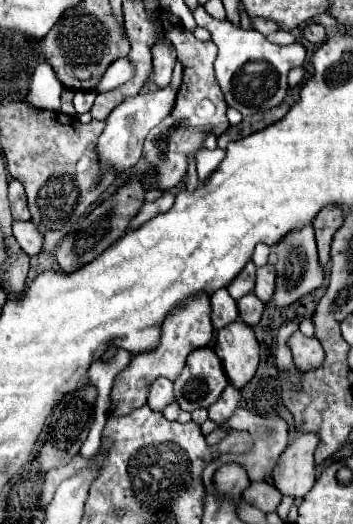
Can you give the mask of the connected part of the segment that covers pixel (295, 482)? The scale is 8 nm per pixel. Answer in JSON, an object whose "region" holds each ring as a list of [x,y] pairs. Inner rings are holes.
{"region":[[[301,433],[287,445],[273,469],[273,485],[283,495],[293,495],[299,499],[311,491],[315,485],[313,453],[317,445],[319,435],[315,433]]]}

